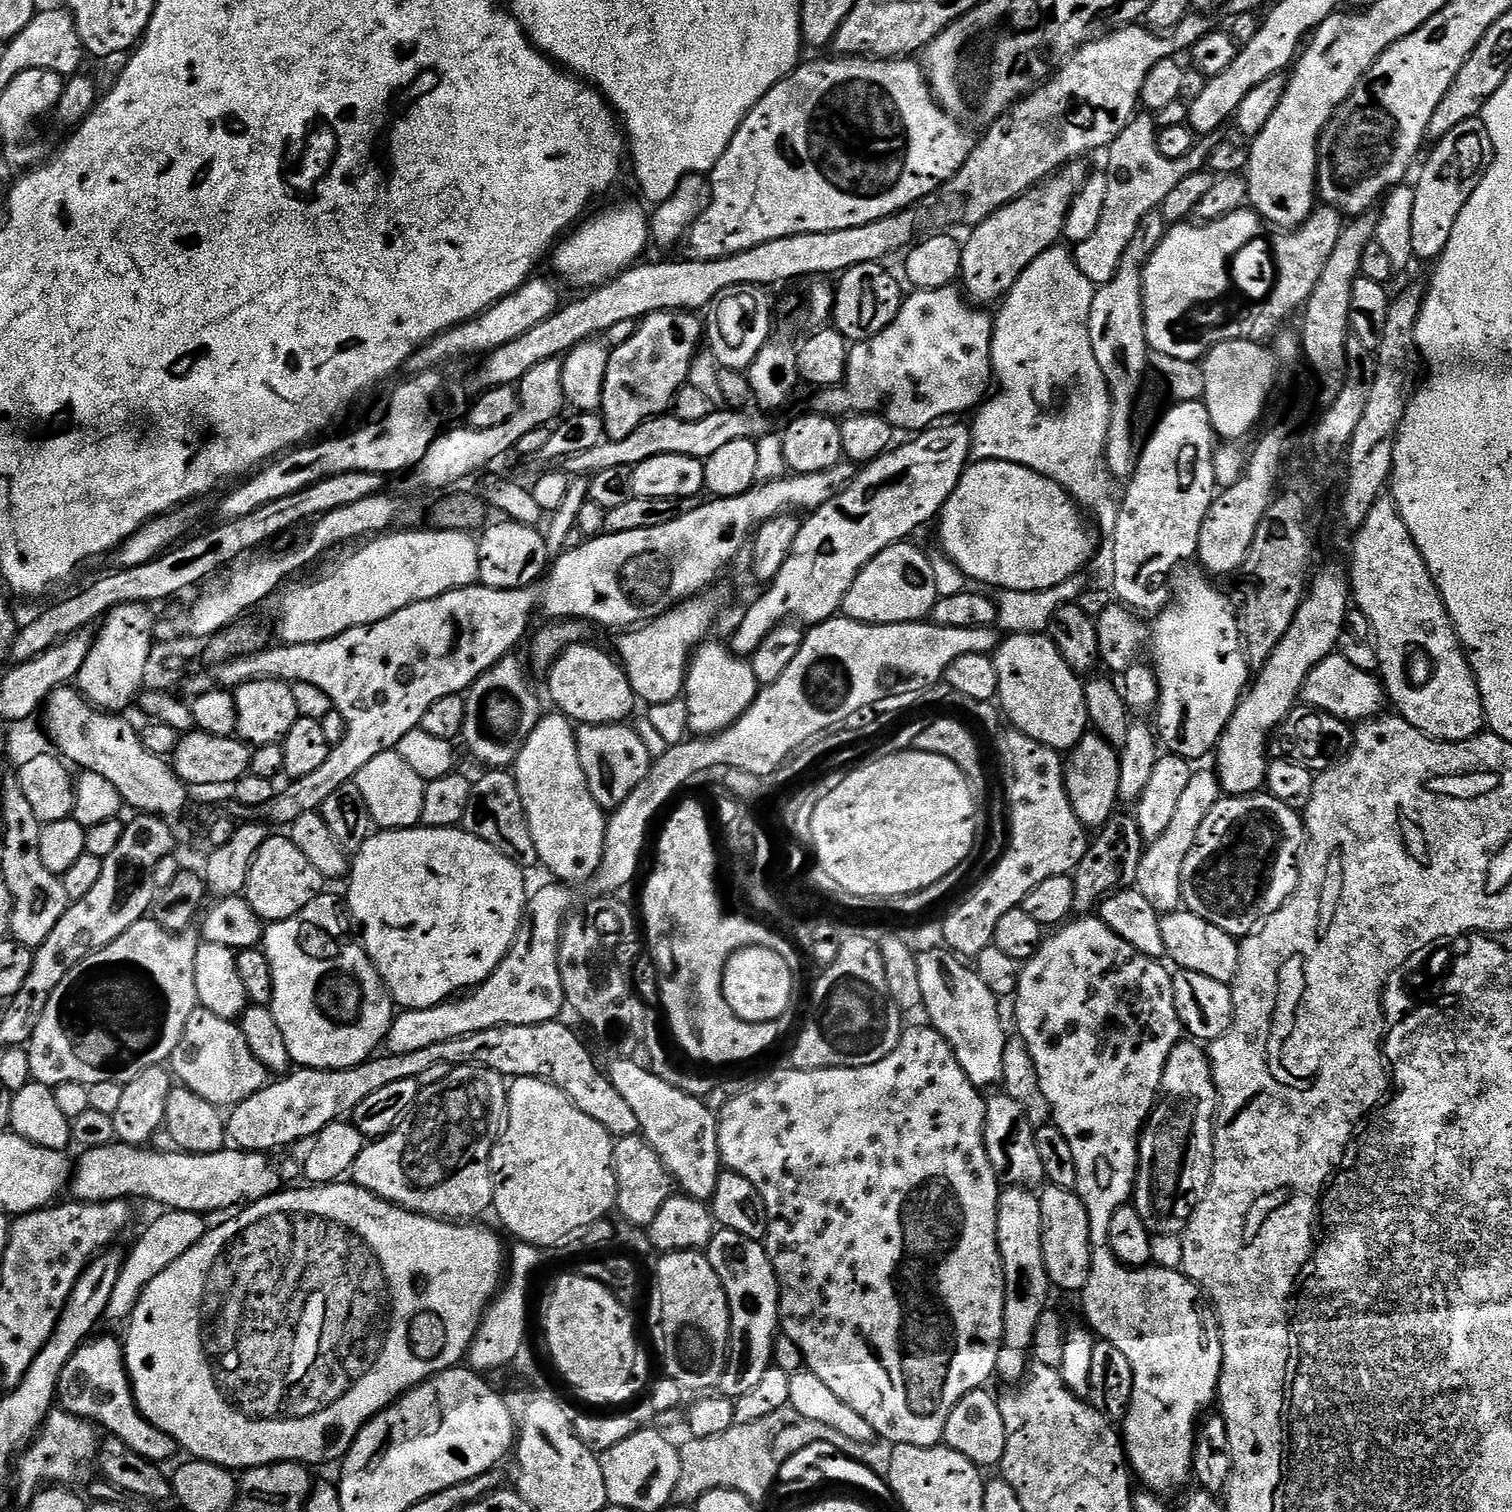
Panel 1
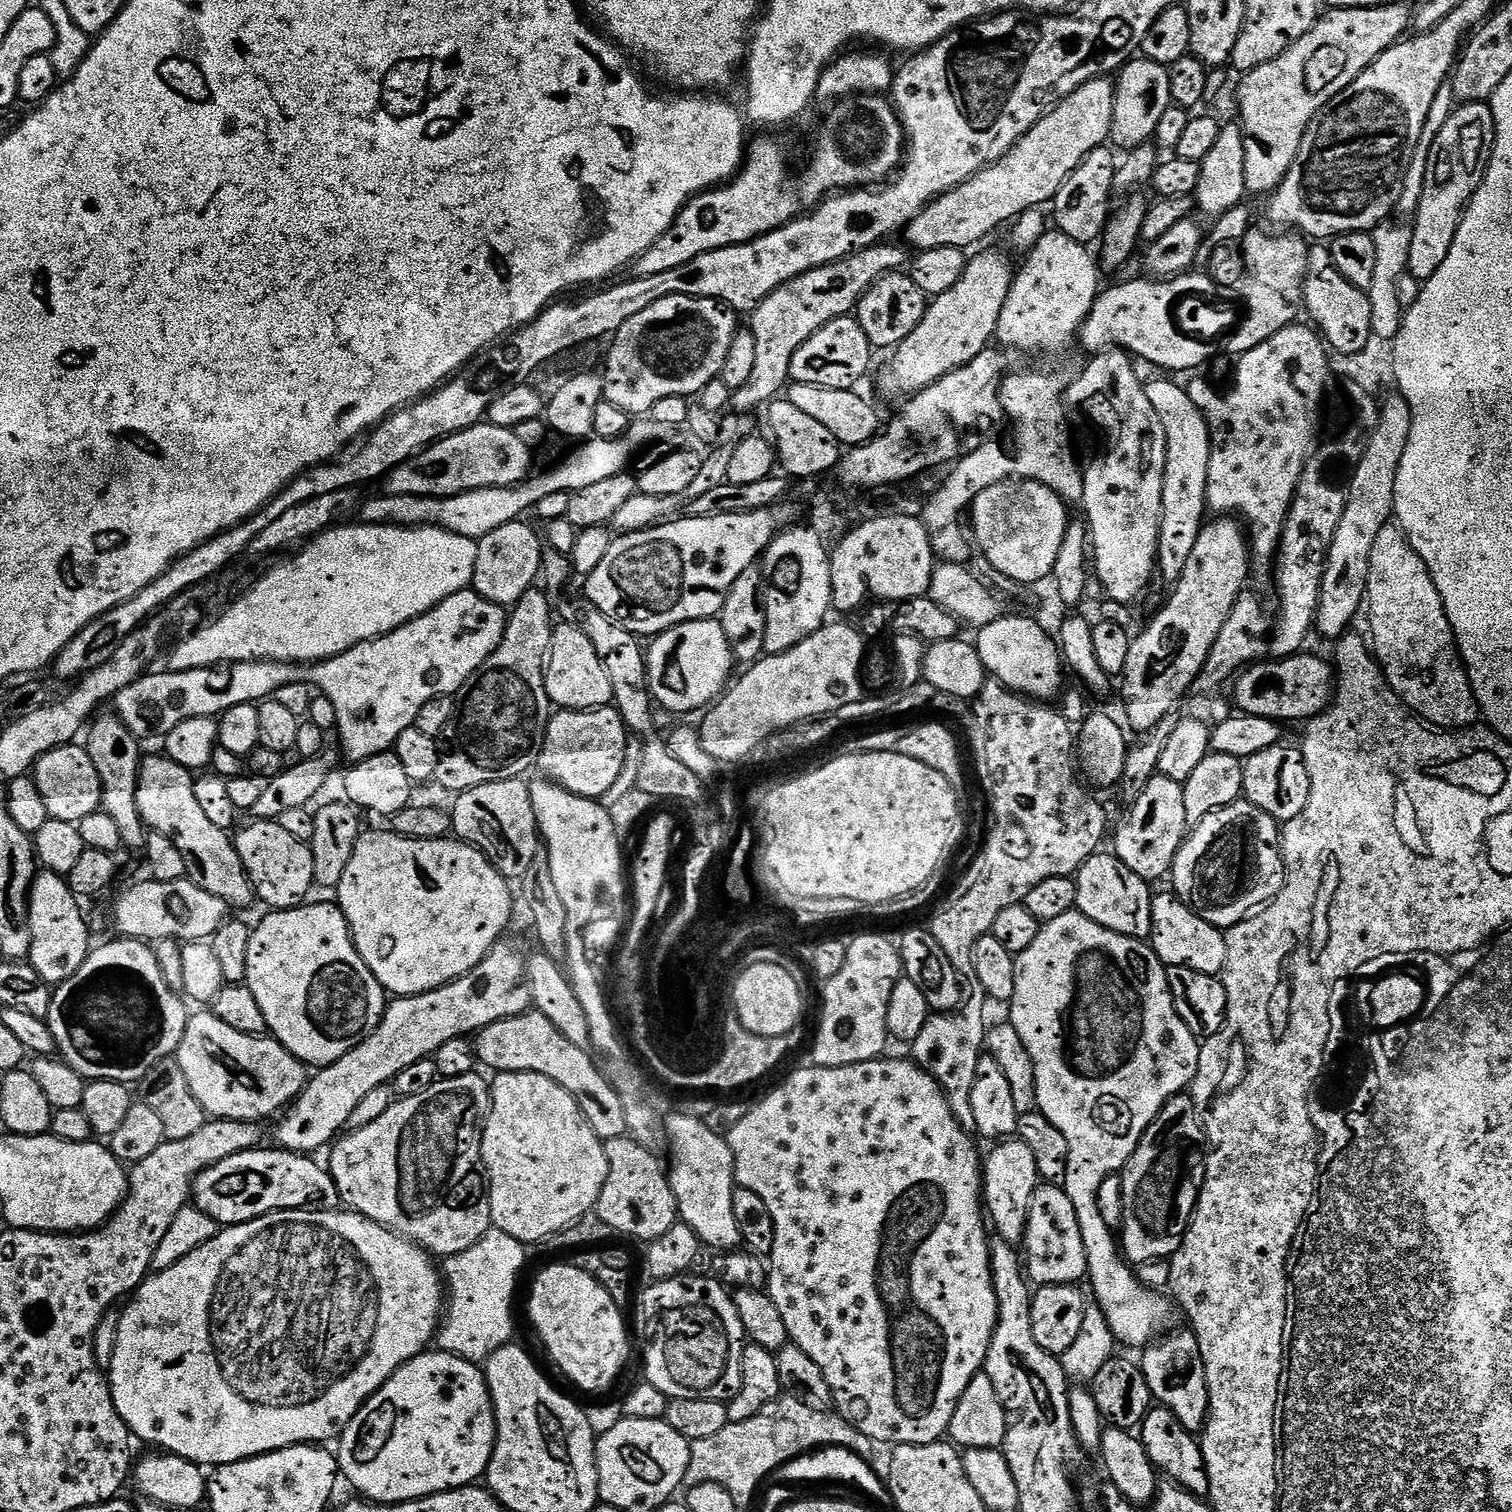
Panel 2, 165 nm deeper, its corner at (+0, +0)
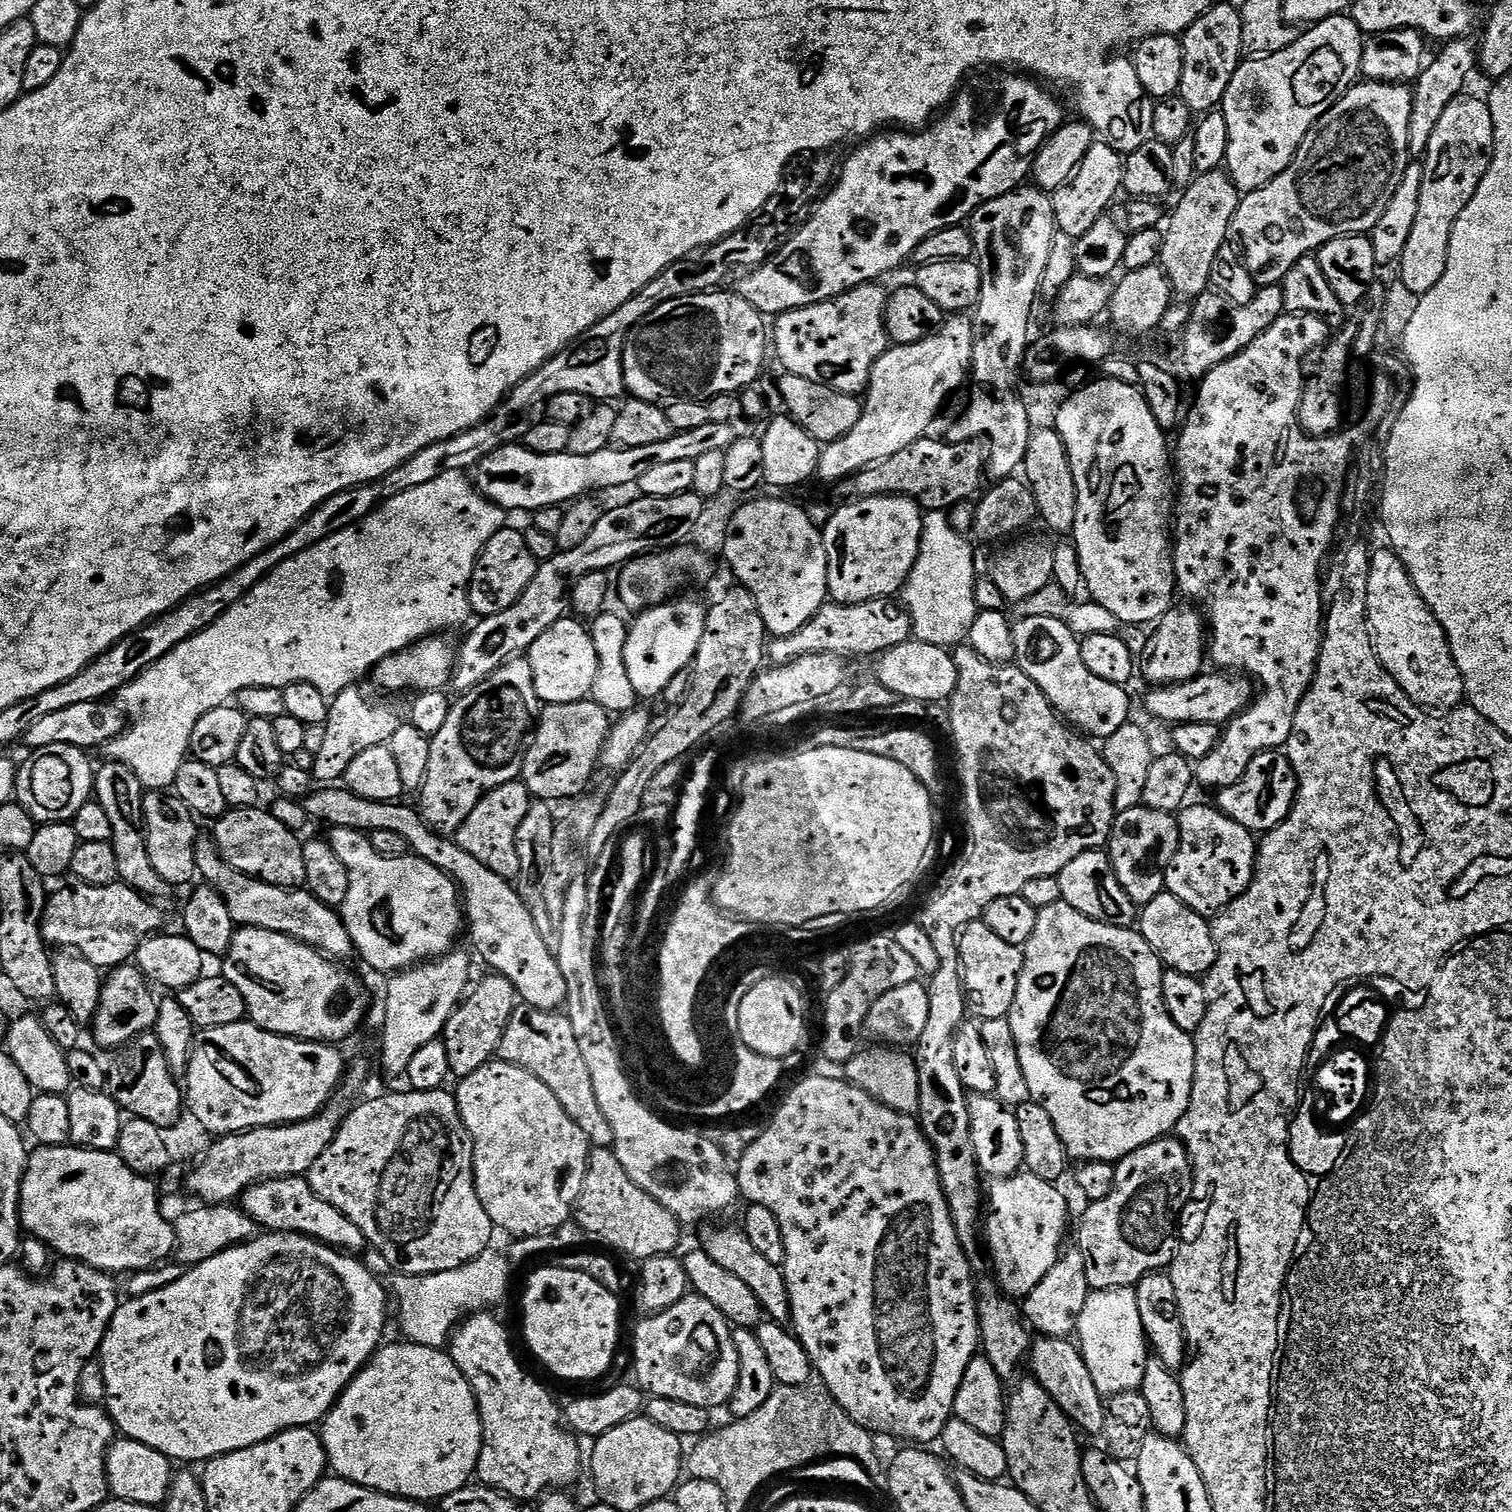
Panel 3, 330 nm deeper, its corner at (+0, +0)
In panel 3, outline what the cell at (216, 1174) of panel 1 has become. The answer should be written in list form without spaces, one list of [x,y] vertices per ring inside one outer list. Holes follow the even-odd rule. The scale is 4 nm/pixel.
[[[287,1176],[281,1180],[264,1180],[261,1184],[250,1186],[242,1197],[242,1207],[261,1229],[274,1232],[297,1232],[331,1248],[343,1250],[349,1254],[360,1254],[366,1248],[362,1230],[346,1218],[330,1202],[318,1198],[304,1176]]]

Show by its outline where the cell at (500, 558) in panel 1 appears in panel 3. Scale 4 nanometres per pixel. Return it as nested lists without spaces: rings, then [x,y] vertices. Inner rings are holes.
[[[505,526],[501,532],[494,534],[494,538],[490,538],[490,542],[486,542],[474,566],[474,574],[468,587],[473,613],[483,618],[502,614],[502,610],[510,610],[510,606],[514,606],[514,602],[522,598],[526,586],[530,586],[537,567],[538,561],[527,545],[525,533],[520,528],[518,530],[512,526]]]

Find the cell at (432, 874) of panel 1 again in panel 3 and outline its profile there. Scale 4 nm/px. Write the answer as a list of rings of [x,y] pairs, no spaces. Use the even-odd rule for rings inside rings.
[[[334,828],[326,839],[350,874],[350,894],[346,894],[346,902],[338,911],[357,957],[361,956],[376,972],[395,974],[457,947],[456,939],[466,928],[462,893],[438,866],[415,854],[386,858],[358,830]]]

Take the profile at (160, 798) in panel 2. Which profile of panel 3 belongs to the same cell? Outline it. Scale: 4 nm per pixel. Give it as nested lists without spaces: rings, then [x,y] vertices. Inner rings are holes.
[[[212,838],[197,839],[196,870],[199,879],[207,887],[219,890],[226,902],[226,910],[230,910],[230,918],[239,927],[261,928],[286,934],[298,942],[315,948],[317,952],[323,952],[325,956],[337,962],[348,962],[348,959],[353,959],[352,939],[339,911],[318,902],[318,898],[314,898],[311,892],[303,887],[274,886],[234,870],[234,866],[224,861],[222,854],[216,849],[215,839]]]

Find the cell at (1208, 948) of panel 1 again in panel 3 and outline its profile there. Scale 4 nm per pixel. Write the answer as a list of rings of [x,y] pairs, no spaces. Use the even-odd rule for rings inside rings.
[[[1159,892],[1151,902],[1139,909],[1138,931],[1155,950],[1165,969],[1203,978],[1214,966],[1217,951],[1209,917],[1186,906],[1186,902],[1178,899],[1173,892]]]

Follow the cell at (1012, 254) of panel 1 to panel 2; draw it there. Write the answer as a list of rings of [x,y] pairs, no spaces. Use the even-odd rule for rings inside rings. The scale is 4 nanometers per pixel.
[[[980,252],[969,259],[962,278],[946,294],[935,297],[922,322],[902,343],[896,345],[884,364],[876,384],[888,400],[903,402],[928,388],[938,378],[966,367],[993,343],[1002,306],[1012,289],[1014,264],[1000,252]]]

